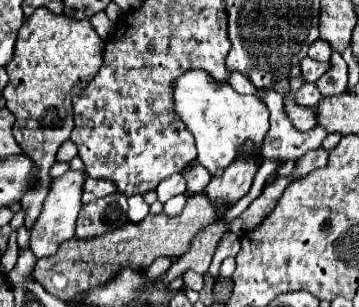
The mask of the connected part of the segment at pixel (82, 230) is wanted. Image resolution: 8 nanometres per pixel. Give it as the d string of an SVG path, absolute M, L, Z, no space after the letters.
M108 195L82 207L76 221L76 237L100 237L116 227L122 227L124 223L128 223L128 211L122 209L122 195Z

